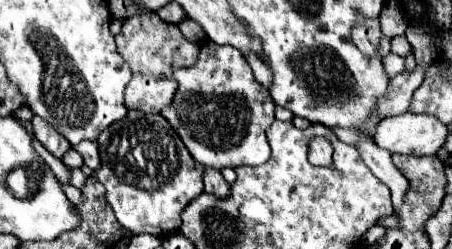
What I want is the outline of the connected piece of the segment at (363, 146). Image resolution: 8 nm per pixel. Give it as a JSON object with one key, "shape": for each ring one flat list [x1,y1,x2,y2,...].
{"shape":[[374,141,358,143,356,149,360,149,362,159,370,167,370,171,384,185,388,185,388,189,392,191,392,207,394,207,394,215,398,215,400,209,402,209,404,195,406,195,406,189,410,187,410,183,406,181,406,177,392,163,392,153,386,151,386,149,380,149]]}

